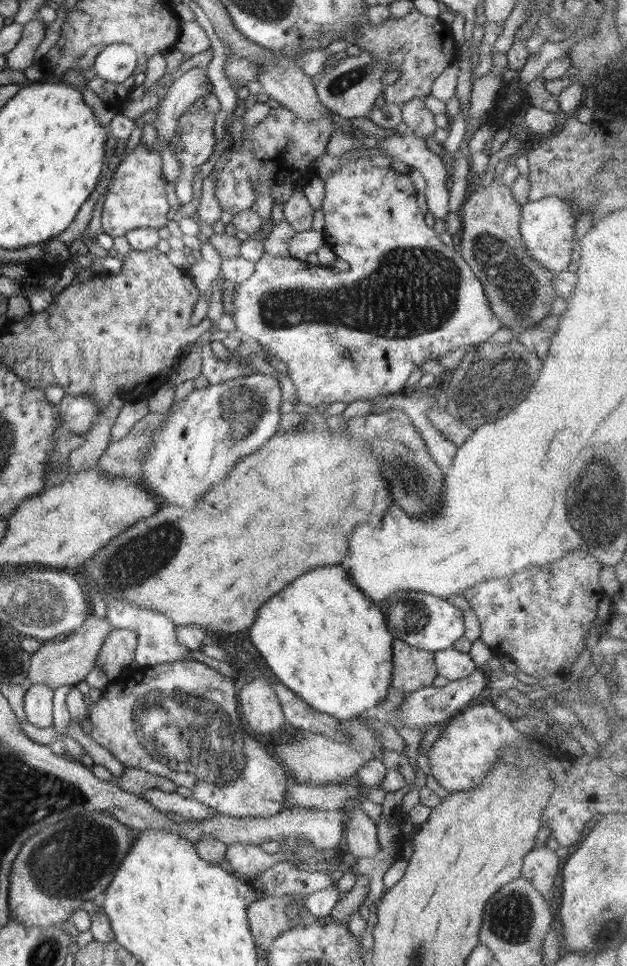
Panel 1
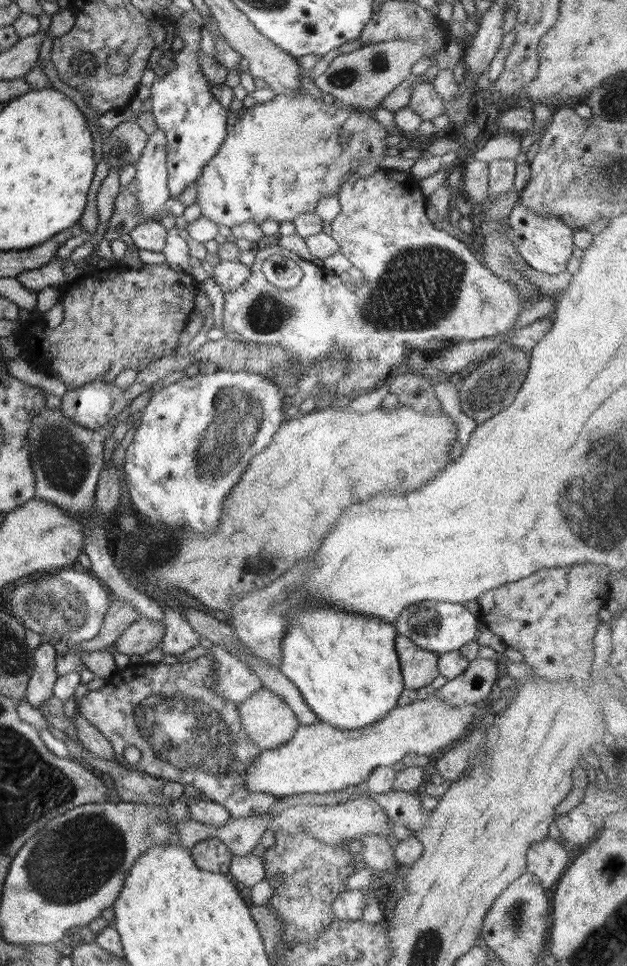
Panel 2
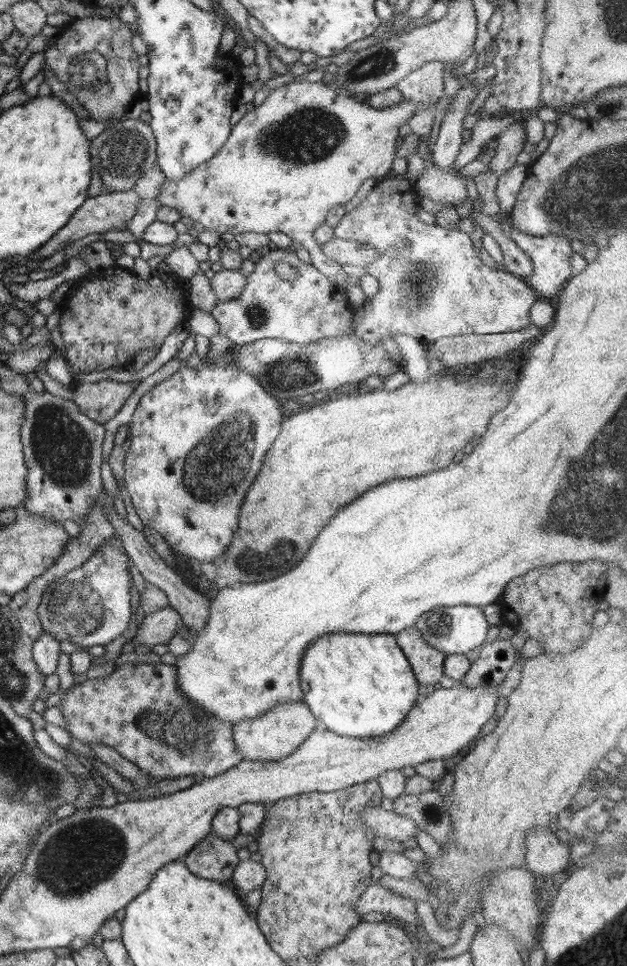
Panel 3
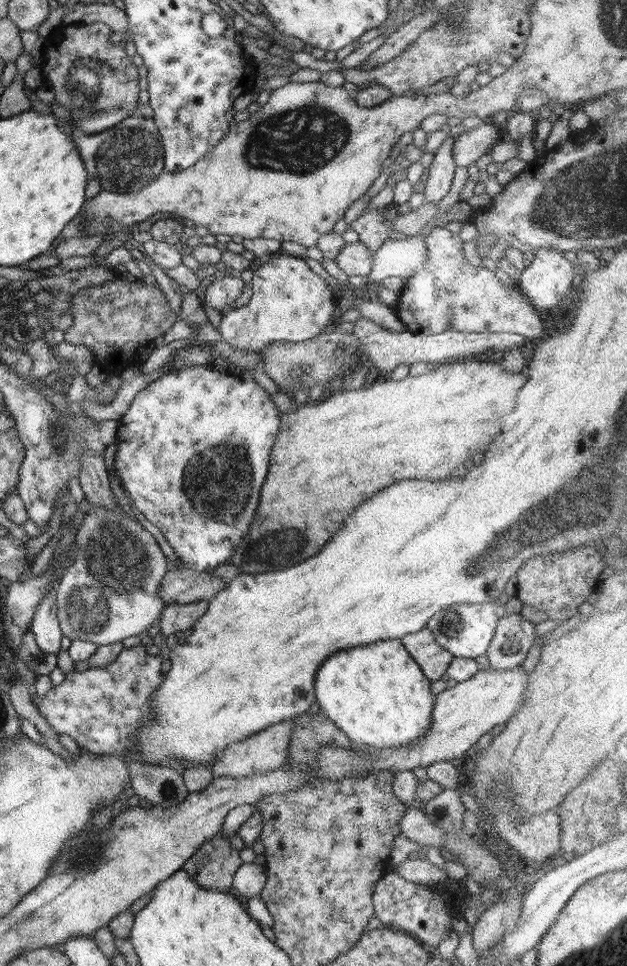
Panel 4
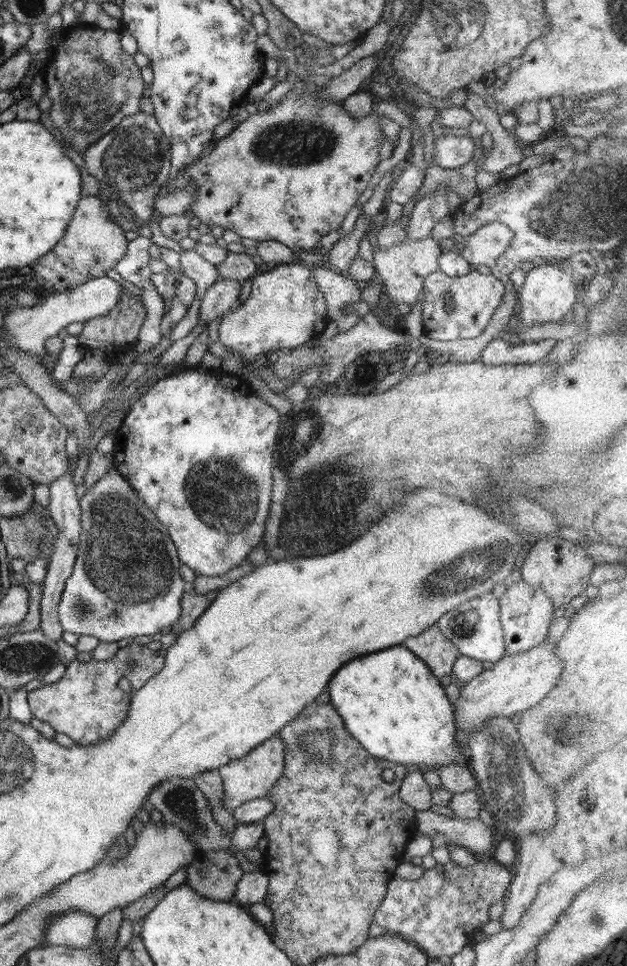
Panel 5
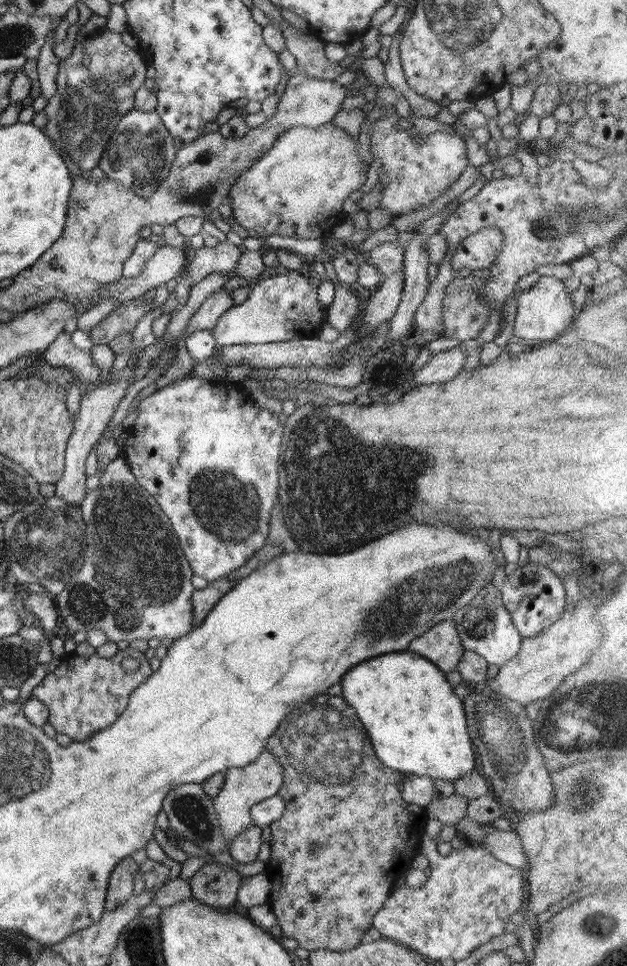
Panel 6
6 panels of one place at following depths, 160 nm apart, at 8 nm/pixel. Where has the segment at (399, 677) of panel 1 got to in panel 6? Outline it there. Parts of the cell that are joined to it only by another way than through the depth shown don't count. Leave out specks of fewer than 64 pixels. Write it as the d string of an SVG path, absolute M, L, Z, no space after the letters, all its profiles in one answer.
M446 619L410 641L408 650L427 658L447 674L457 670L465 648L453 620Z

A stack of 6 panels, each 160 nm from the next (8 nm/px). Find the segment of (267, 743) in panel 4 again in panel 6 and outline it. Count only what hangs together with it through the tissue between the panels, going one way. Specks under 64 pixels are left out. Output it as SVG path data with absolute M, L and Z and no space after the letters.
M264 749L254 762L244 765L241 769L225 770L224 773L225 783L213 800L213 805L228 848L236 836L242 834L250 825L254 825L250 816L250 807L277 794L278 789L283 785L283 768L278 759L270 751Z

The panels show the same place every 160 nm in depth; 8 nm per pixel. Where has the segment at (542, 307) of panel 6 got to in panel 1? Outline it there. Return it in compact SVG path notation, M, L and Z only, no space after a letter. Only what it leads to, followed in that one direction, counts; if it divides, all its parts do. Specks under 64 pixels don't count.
M547 196L537 201L529 200L522 204L519 232L529 255L552 272L568 271L570 256L575 249L575 221L576 212L572 211L564 199L557 196Z

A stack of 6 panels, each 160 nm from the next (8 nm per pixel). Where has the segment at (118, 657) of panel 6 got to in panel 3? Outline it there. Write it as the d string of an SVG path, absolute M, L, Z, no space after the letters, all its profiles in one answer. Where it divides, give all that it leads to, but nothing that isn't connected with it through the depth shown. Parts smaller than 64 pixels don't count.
M127 662L121 666L115 667L112 674L102 676L100 678L87 679L84 683L73 684L72 688L60 692L54 699L56 705L64 714L65 721L68 724L68 730L70 730L71 736L76 737L80 742L89 745L108 745L110 748L119 752L126 760L135 764L142 772L146 772L151 776L160 779L174 778L175 776L196 776L198 779L214 778L218 774L222 774L227 770L230 770L233 766L239 764L243 759L242 753L239 753L238 747L233 739L233 727L230 723L221 721L216 715L207 713L202 710L200 706L192 704L188 698L184 698L185 694L179 689L177 681L176 665L168 665L164 663L131 663Z

